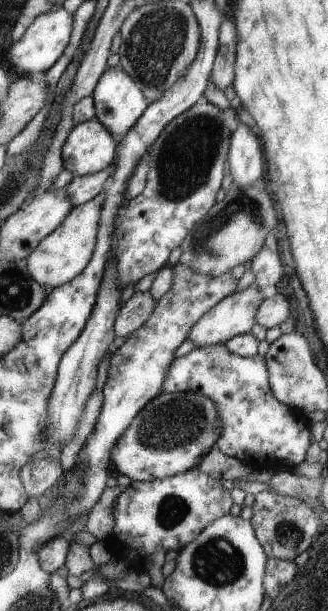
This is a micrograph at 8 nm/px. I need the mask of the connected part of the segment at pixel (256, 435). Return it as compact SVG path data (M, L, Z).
M218 343L194 348L178 357L163 386L166 393L194 391L216 402L224 422L216 444L228 456L256 469L274 467L280 462L297 465L303 462L310 446L310 432L284 432L284 414L288 414L290 407L276 398L270 375L265 356L242 356L233 353L227 343Z

